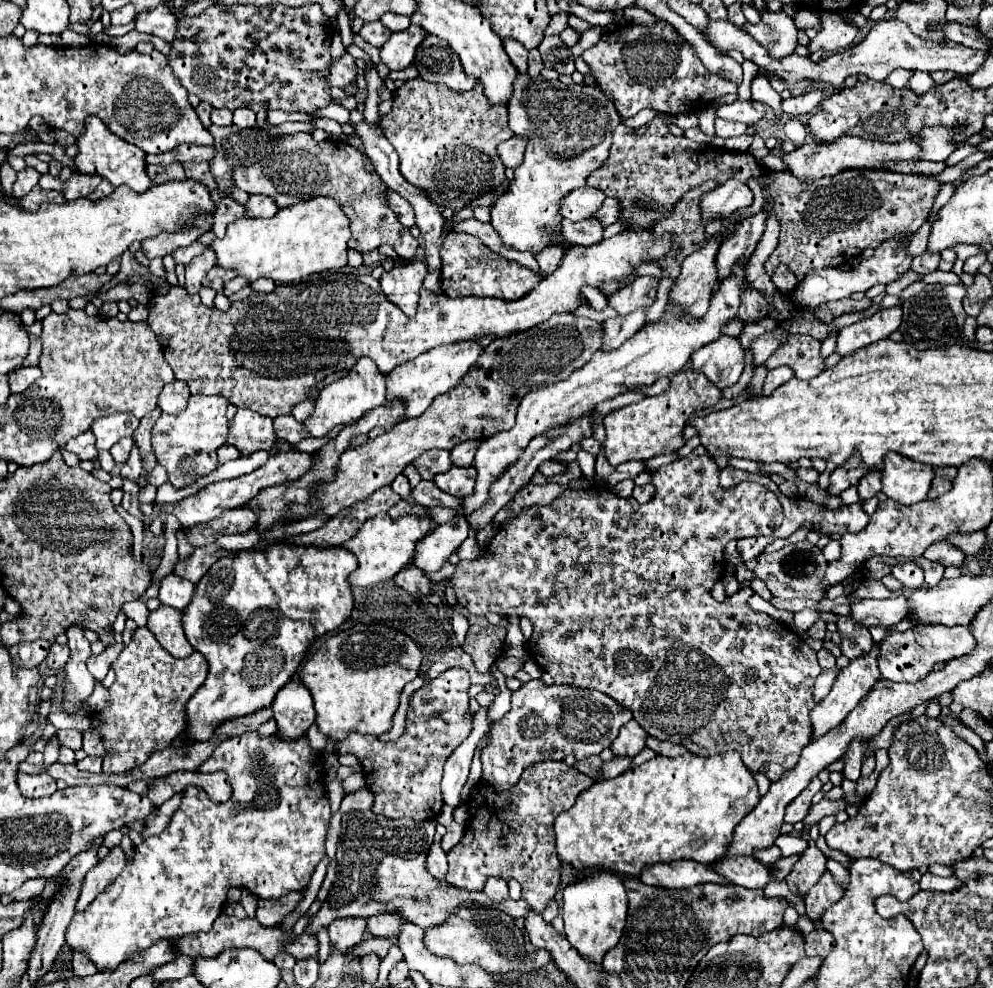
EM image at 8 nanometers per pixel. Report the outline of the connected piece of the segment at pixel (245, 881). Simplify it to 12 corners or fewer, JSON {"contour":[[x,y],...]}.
{"contour":[[225,739],[201,787],[65,933],[99,971],[209,931],[229,887],[303,889],[321,755]]}

